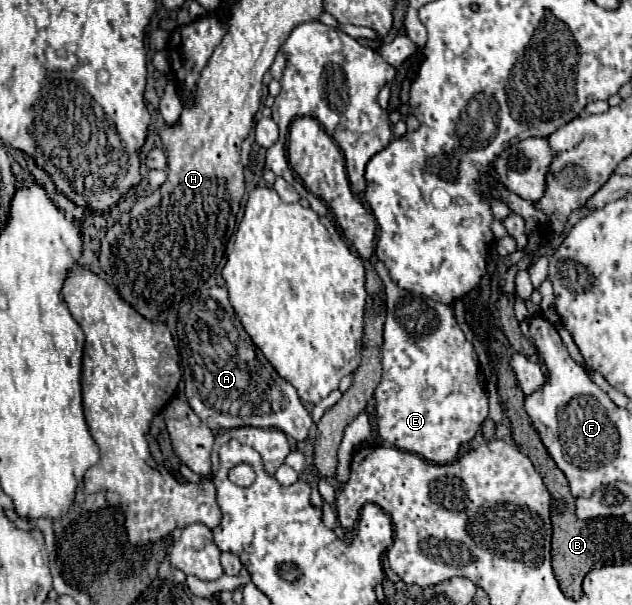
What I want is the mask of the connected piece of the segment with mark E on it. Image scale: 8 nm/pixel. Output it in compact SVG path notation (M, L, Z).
M378 265L378 275L386 289L386 323L382 345L382 381L376 387L376 419L378 435L398 449L416 453L432 463L452 463L464 443L470 443L484 419L488 417L488 395L478 369L478 355L458 327L448 305L436 303L428 297L400 289L386 271Z

